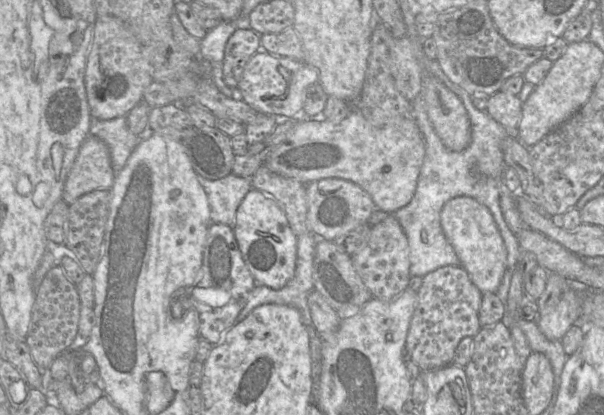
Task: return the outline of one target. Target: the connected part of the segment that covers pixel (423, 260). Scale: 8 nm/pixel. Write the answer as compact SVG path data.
M437 60L429 61L429 72L436 76L462 101L471 122L471 141L462 151L456 152L449 150L444 146L429 120L423 95L418 95L414 100L410 101L413 119L416 121L424 139L425 157L421 166L414 196L407 205L392 213L399 221L408 240L410 275L424 277L429 272L440 267L460 265L457 254L443 232L440 222L440 213L444 204L450 199L457 196L470 196L488 208L504 241L507 251L506 267L496 294L502 302L505 303L508 296L511 277L517 267L522 249L516 234L510 230L501 211L500 191L502 179L478 177L473 174L472 169L477 158L483 153L494 153L496 152L496 148L502 153L502 140L507 135L516 135L516 133L509 133L509 131L495 121L486 110L478 110L472 102L472 96L448 78Z

